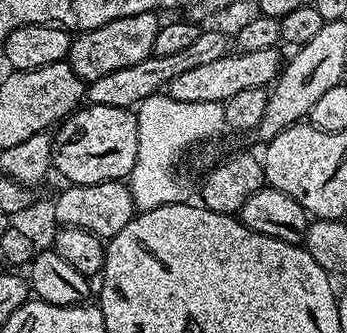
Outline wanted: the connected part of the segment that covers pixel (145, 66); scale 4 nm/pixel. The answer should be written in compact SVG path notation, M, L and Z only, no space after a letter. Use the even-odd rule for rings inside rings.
M202 29L194 43L179 53L166 55L149 55L135 65L127 65L127 69L115 69L115 73L107 73L104 77L92 80L85 88L85 99L95 105L111 105L112 107L136 108L147 97L164 92L175 77L187 73L187 69L195 69L198 65L207 65L211 61L219 61L219 57L230 54L231 39L221 31Z

